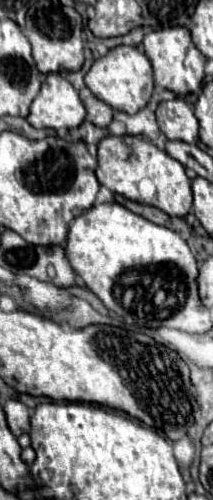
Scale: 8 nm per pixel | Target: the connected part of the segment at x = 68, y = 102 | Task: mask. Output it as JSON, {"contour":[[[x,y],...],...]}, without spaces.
{"contour":[[[48,73],[26,121],[36,129],[76,129],[84,123],[86,109],[78,91],[60,73]]]}

